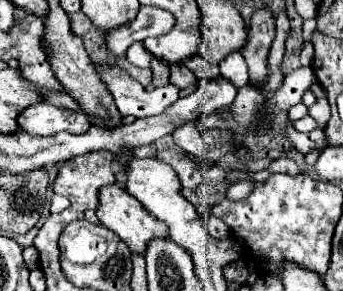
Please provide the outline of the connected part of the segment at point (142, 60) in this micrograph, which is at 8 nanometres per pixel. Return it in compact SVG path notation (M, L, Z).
M142 41L133 43L133 45L127 50L126 57L132 64L138 67L144 69L150 68L152 55L145 49Z

